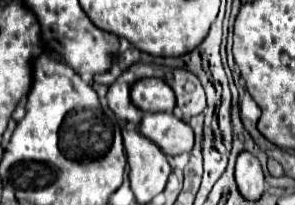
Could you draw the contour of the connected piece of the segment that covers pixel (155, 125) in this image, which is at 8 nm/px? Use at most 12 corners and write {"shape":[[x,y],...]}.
{"shape":[[167,112],[139,124],[167,156],[191,152],[191,126]]}

